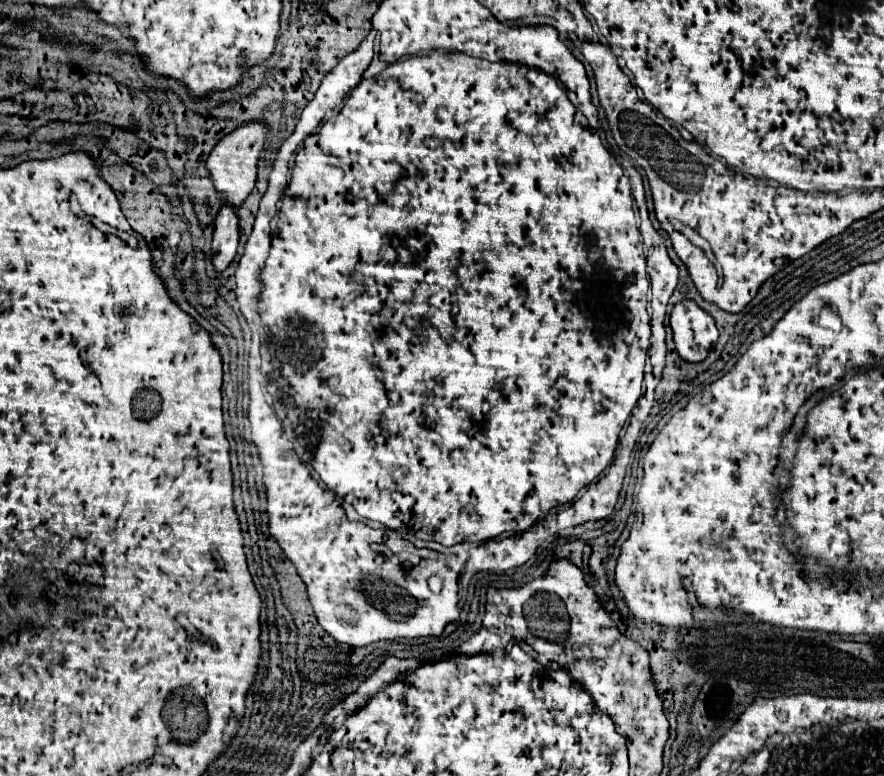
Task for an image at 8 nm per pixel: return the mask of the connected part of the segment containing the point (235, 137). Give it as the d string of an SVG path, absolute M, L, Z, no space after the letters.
M251 120L229 132L219 140L219 144L213 148L207 168L211 172L215 188L223 194L223 202L229 202L233 206L241 206L247 194L255 186L255 176L257 176L257 162L261 152L265 150L265 140L267 134L271 132L271 126L265 120Z

